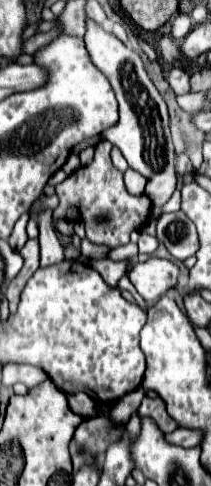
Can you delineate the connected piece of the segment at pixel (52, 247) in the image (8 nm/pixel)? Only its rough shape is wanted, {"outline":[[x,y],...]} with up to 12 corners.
{"outline":[[38,211],[40,267],[64,261],[52,211]]}

